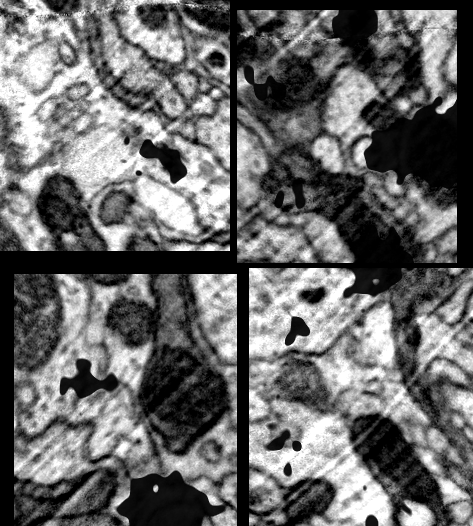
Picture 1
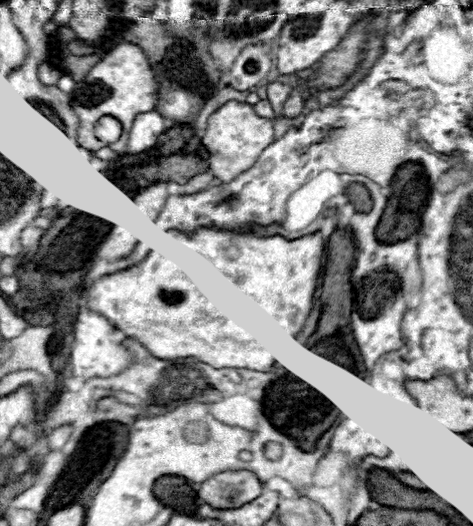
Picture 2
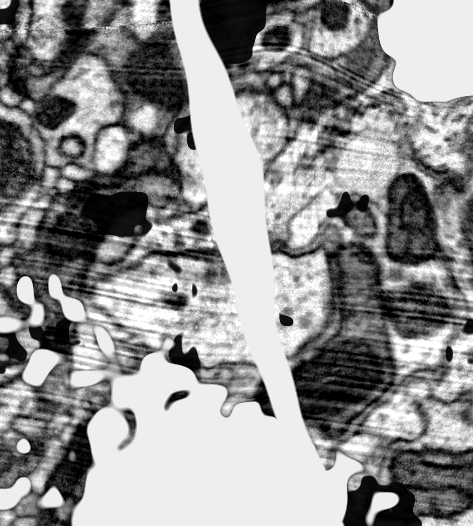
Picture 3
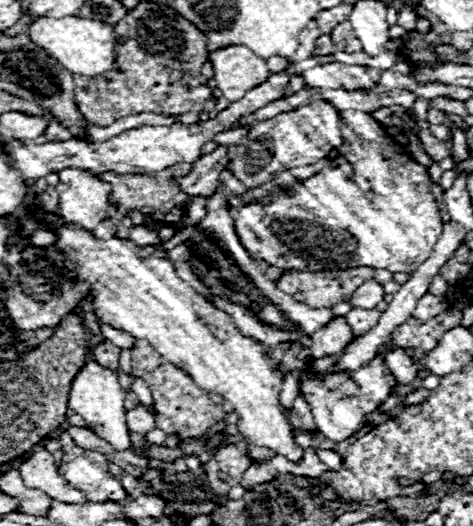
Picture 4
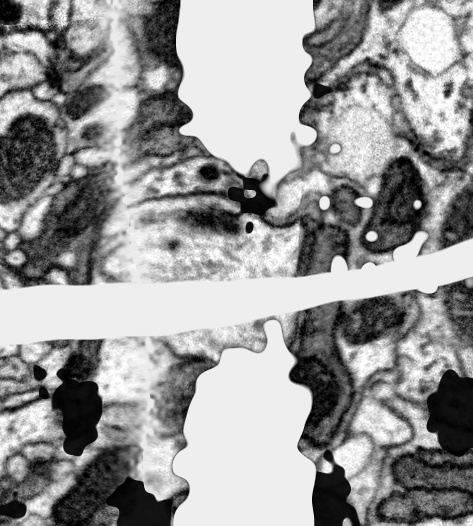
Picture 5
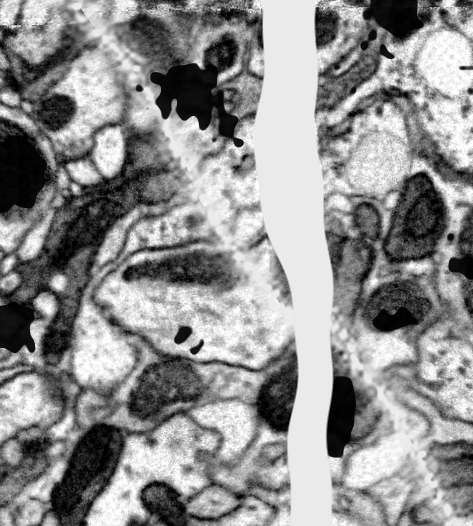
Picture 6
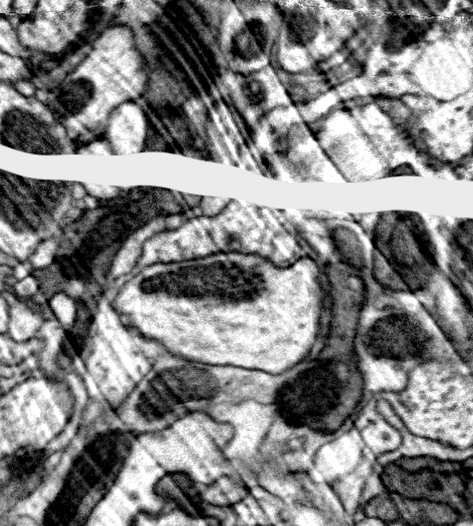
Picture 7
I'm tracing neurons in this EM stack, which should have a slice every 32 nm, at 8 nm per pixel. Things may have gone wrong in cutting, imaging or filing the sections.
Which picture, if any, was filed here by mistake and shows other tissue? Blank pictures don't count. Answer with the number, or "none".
4

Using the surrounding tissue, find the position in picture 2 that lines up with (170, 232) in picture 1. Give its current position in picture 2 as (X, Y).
(311, 227)

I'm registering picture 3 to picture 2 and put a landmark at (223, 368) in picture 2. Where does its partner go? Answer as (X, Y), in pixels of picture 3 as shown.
(216, 366)

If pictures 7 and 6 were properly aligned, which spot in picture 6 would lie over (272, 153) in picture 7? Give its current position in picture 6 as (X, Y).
(240, 156)

